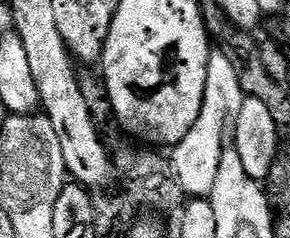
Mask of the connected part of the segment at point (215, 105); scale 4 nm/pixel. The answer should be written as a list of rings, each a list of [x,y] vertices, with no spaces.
[[[213,51],[208,58],[206,74],[206,90],[202,98],[202,110],[198,114],[198,122],[190,126],[190,134],[182,138],[172,149],[170,163],[176,181],[182,186],[185,197],[208,198],[214,190],[214,178],[218,178],[218,162],[222,162],[222,154],[226,147],[224,127],[229,127],[230,114],[242,110],[245,95],[242,86],[238,86],[238,74],[234,74],[232,60],[227,51]]]

